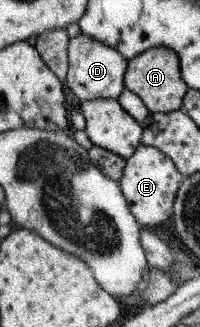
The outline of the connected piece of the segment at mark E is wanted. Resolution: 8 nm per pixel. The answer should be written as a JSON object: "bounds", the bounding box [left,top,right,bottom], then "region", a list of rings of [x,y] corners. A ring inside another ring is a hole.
{"bounds":[116,143,183,230],"region":[[[140,143],[125,160],[122,174],[116,183],[136,222],[141,227],[154,230],[172,216],[176,189],[182,179],[183,176],[166,155],[163,155],[156,147]]]}

